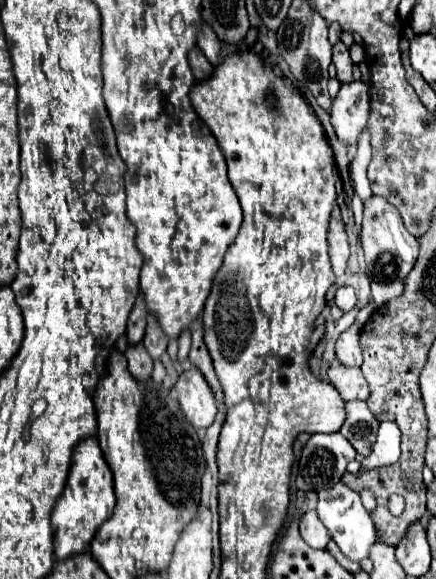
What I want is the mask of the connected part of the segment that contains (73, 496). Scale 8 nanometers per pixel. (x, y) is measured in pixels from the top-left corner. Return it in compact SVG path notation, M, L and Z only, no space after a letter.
M96 437L84 439L78 443L72 453L72 465L68 473L66 487L58 501L52 507L52 531L54 531L54 555L56 559L66 559L74 553L84 553L90 547L90 541L96 529L112 515L114 509L114 485L112 471L104 461L102 449L98 447Z

